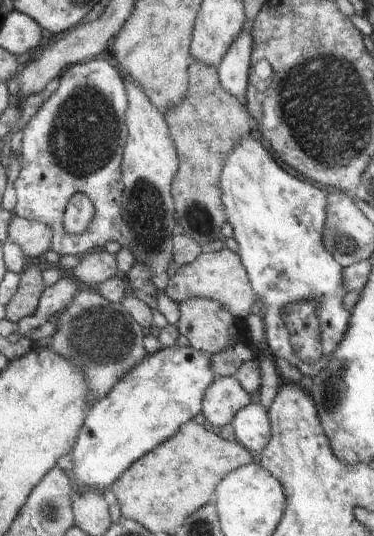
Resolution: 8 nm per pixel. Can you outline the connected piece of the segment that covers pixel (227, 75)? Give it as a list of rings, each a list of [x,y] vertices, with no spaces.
[[[249,27],[235,38],[223,61],[217,65],[222,87],[236,98],[246,98],[253,49],[254,37]]]

